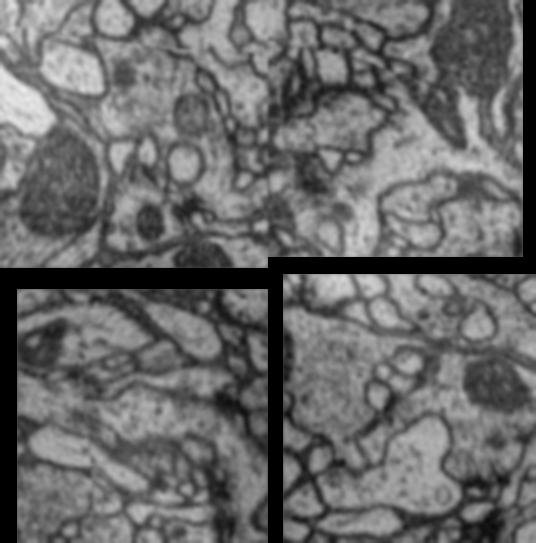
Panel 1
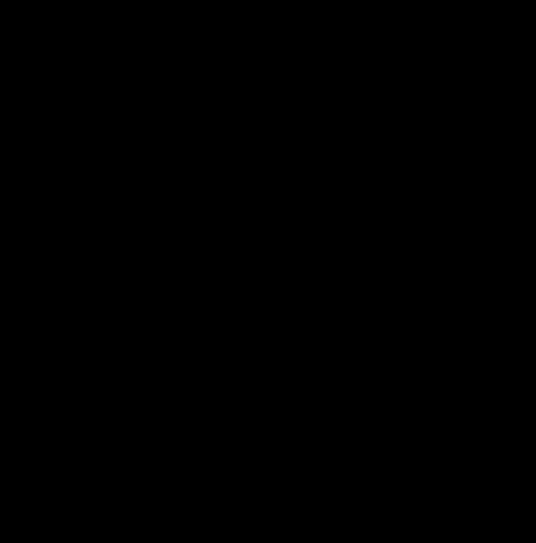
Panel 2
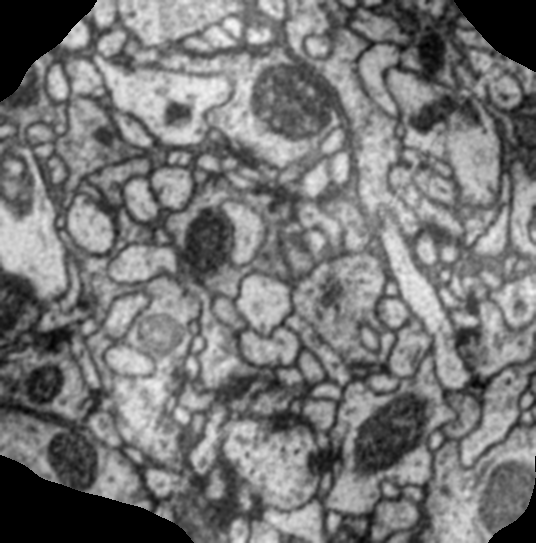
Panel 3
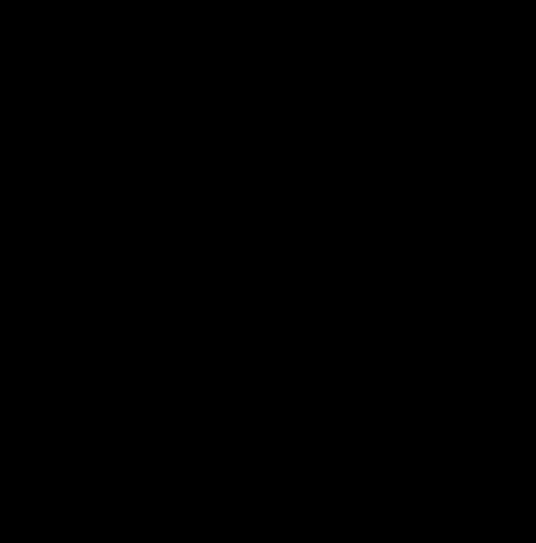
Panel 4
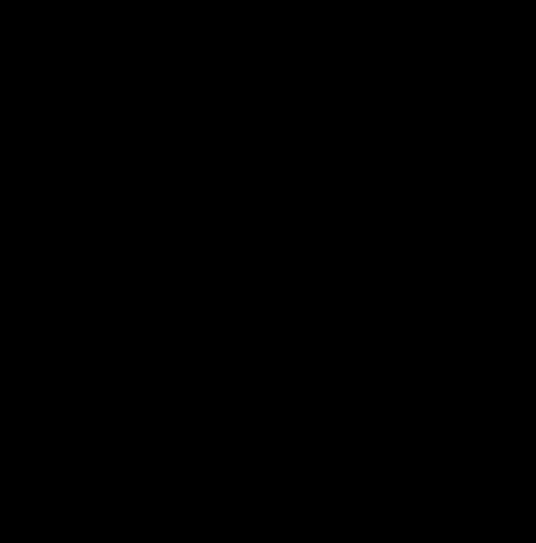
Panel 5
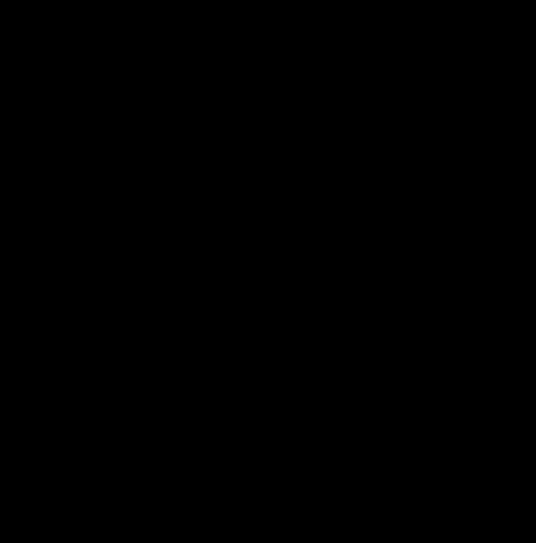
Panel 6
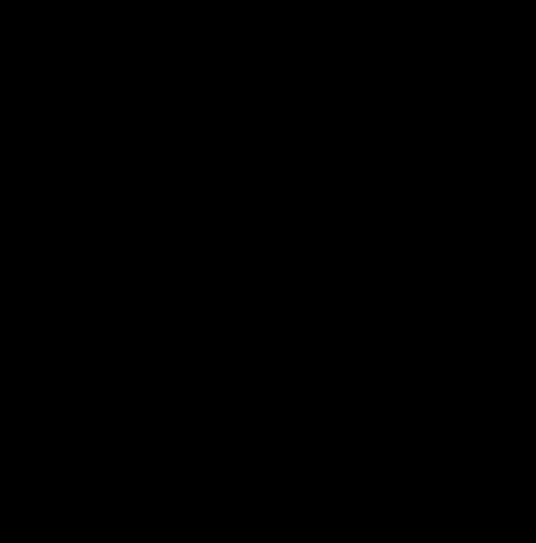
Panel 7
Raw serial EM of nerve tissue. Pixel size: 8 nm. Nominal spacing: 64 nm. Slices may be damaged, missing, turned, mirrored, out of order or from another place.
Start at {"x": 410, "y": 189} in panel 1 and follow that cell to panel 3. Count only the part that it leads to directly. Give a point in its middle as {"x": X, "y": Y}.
{"x": 263, "y": 539}

